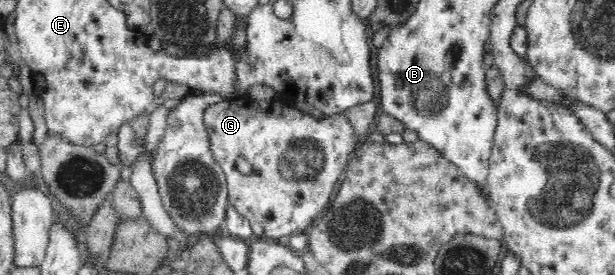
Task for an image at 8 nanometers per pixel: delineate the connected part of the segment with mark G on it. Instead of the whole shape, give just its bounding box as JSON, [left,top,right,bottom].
[204,93,361,241]

